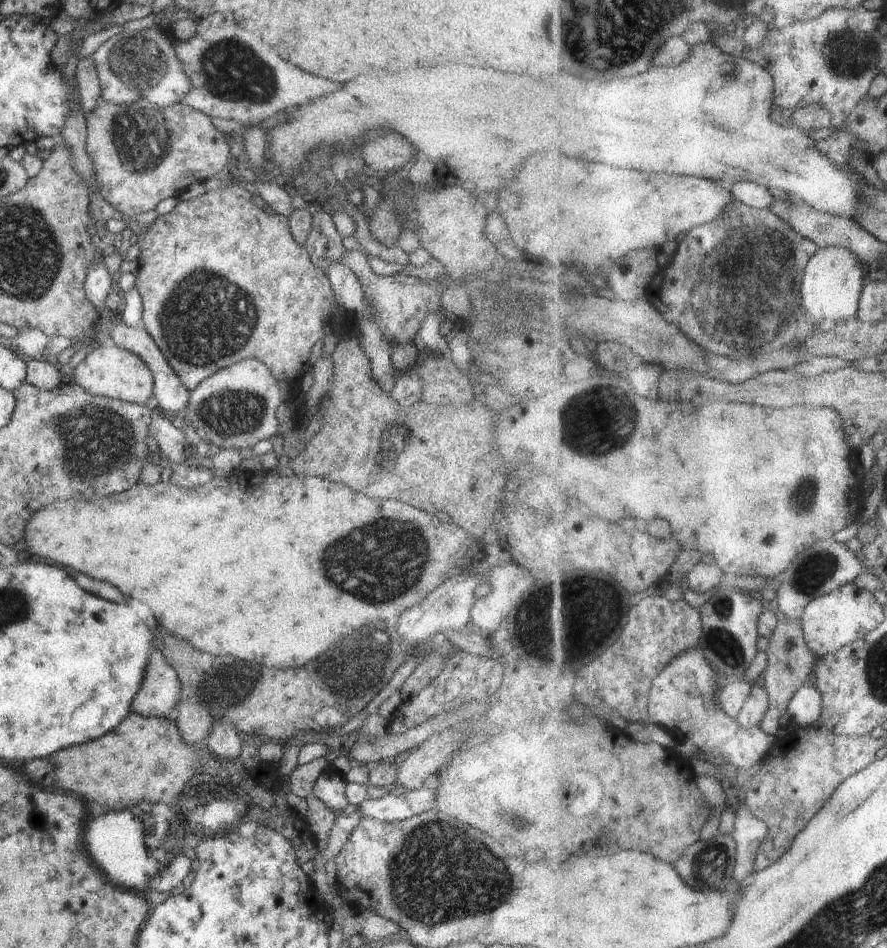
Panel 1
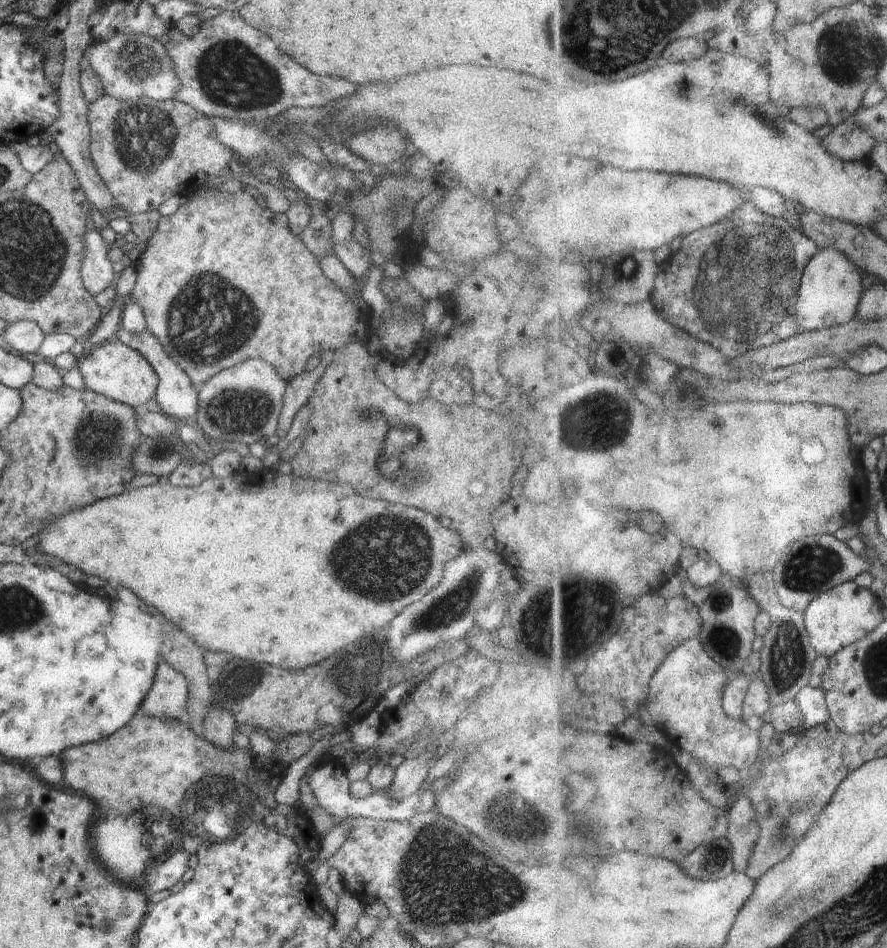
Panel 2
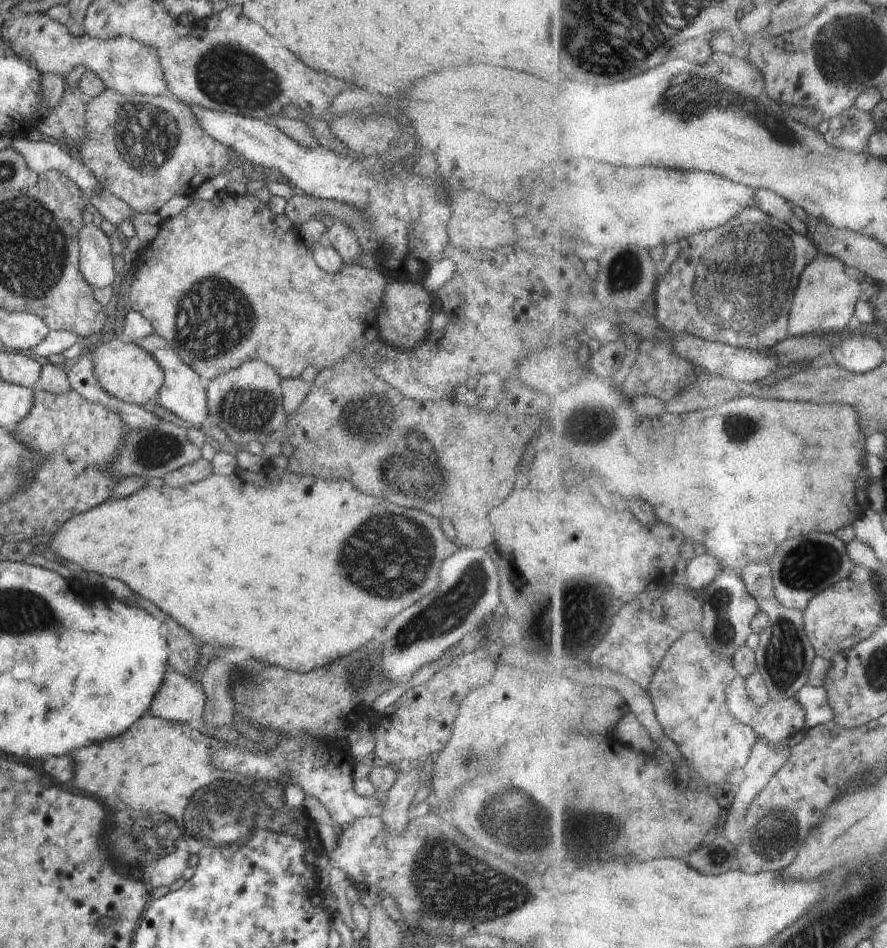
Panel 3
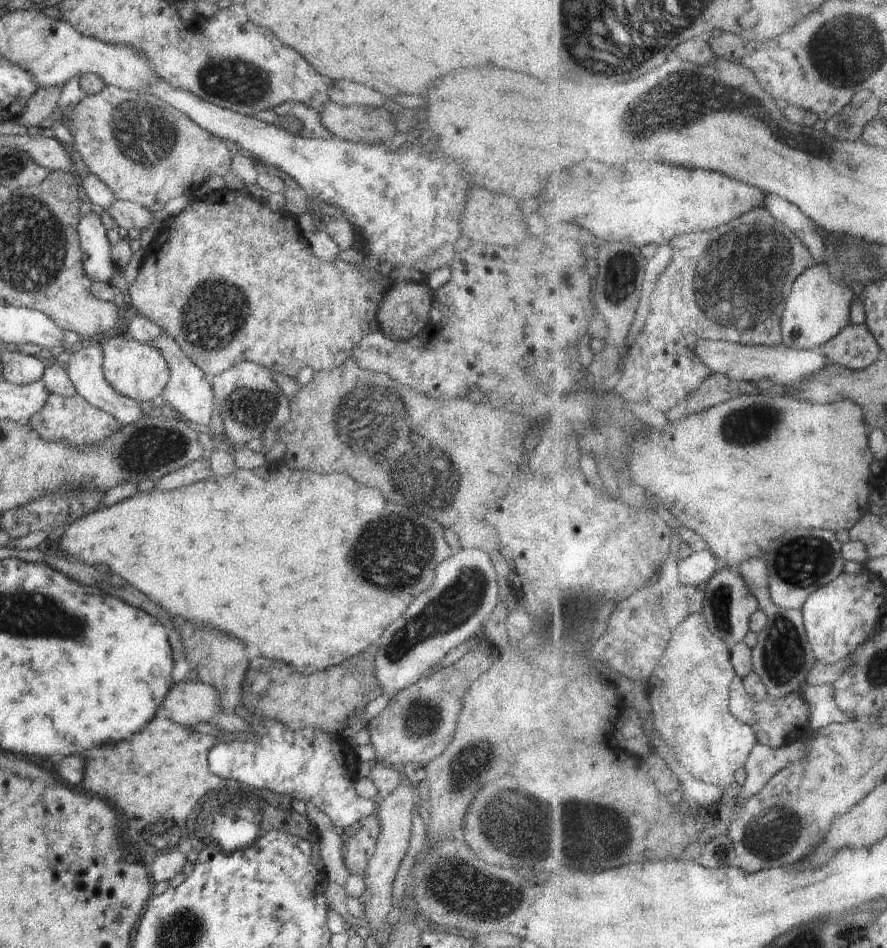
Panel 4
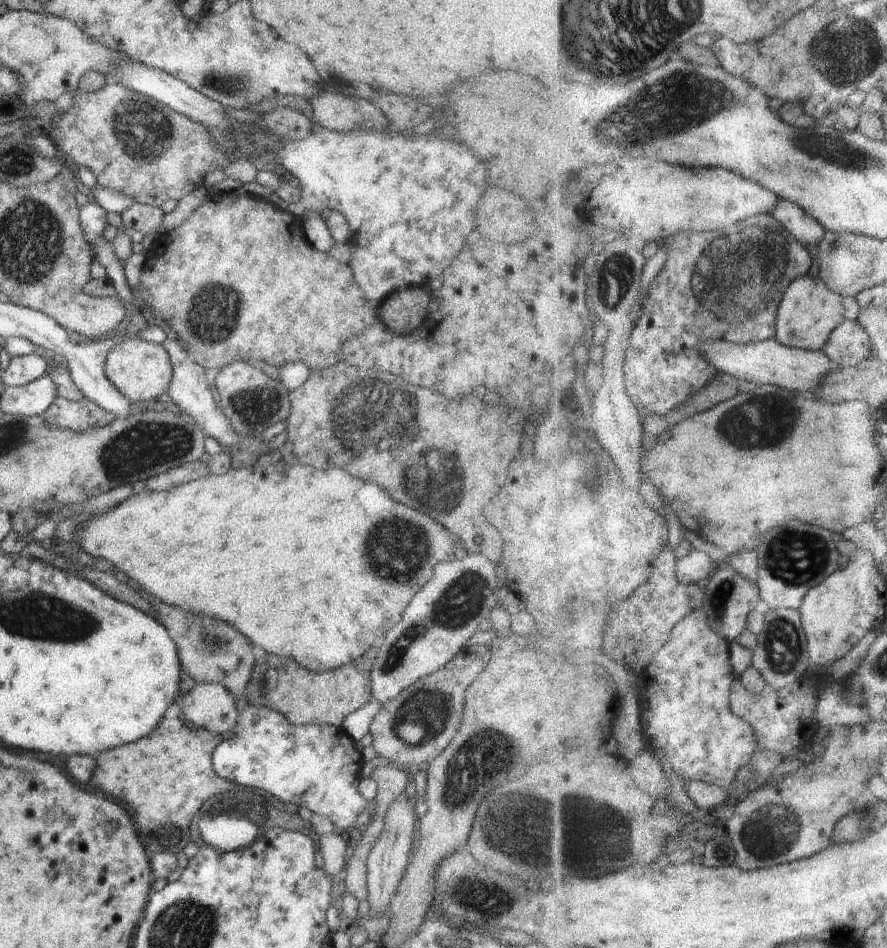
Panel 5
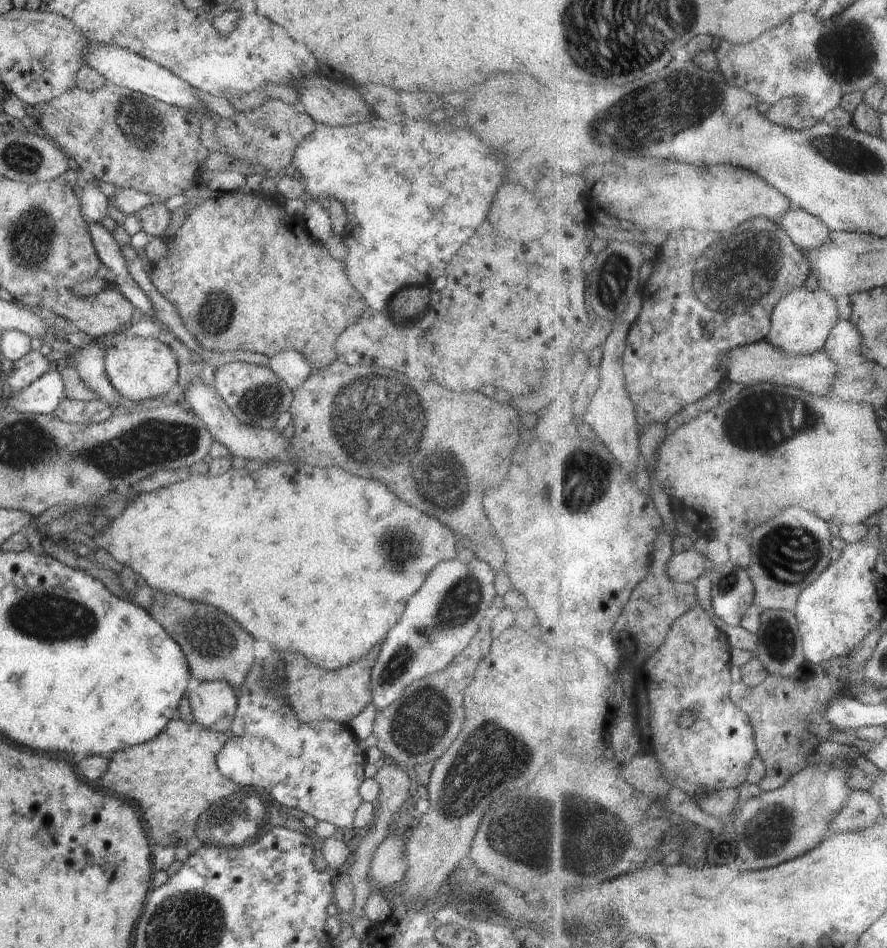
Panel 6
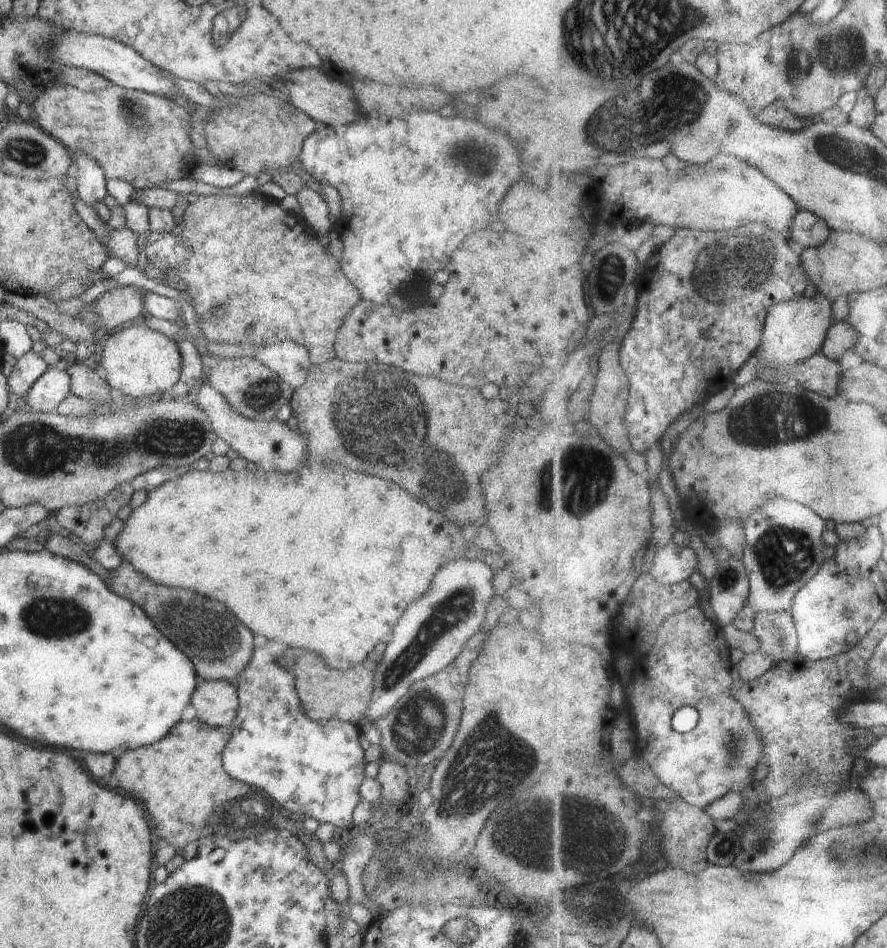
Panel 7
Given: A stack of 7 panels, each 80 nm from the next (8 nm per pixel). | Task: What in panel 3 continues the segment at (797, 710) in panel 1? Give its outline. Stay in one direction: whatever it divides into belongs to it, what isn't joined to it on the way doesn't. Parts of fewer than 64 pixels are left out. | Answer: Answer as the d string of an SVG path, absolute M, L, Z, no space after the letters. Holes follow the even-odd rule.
M806 685L798 693L797 698L807 712L805 733L817 726L828 724L835 720L835 710L829 703L829 692L825 686L815 687Z

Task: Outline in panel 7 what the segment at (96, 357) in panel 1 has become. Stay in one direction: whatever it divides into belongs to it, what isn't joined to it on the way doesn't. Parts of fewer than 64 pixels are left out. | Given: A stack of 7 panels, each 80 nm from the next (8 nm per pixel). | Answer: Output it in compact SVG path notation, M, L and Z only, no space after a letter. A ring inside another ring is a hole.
M140 320L110 334L103 348L100 371L111 387L122 390L133 403L154 394L167 395L181 375L181 356L171 338L144 326Z

